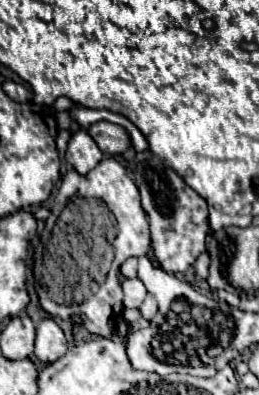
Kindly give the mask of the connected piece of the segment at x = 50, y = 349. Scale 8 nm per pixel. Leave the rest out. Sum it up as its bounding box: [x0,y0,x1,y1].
[35,319,67,363]

